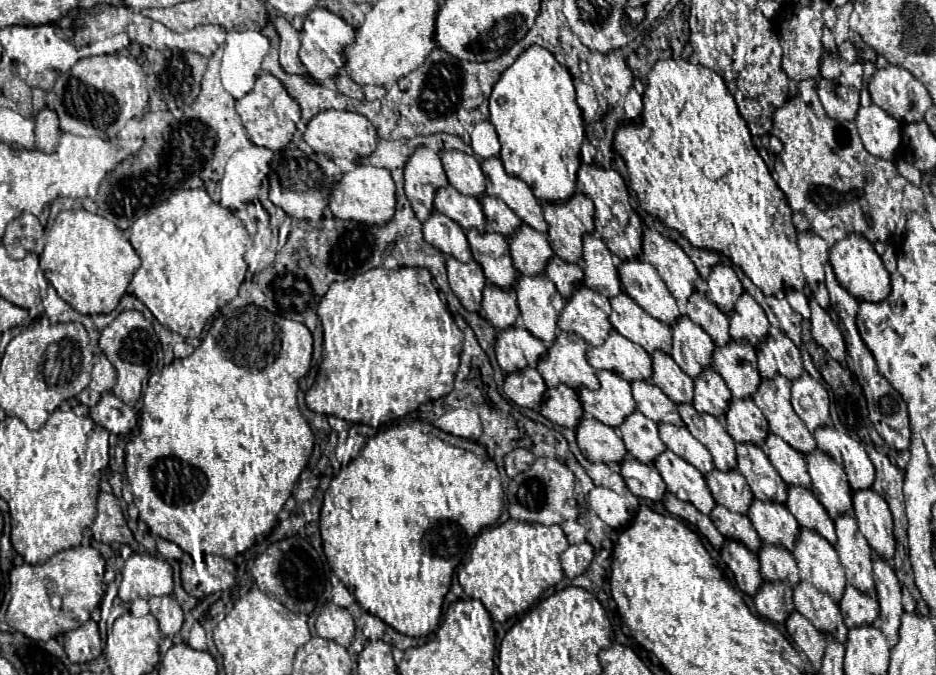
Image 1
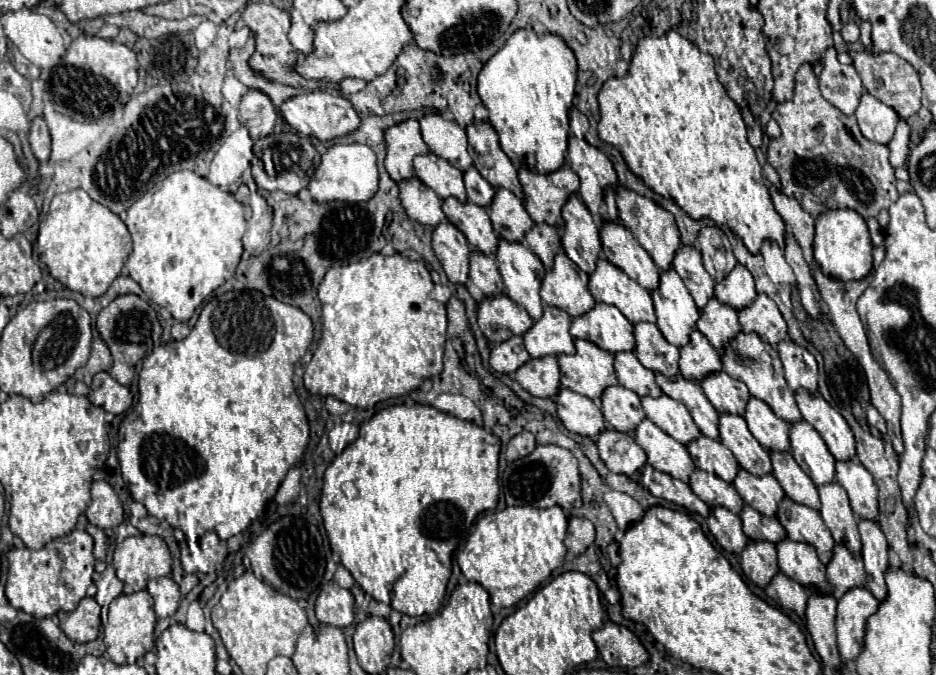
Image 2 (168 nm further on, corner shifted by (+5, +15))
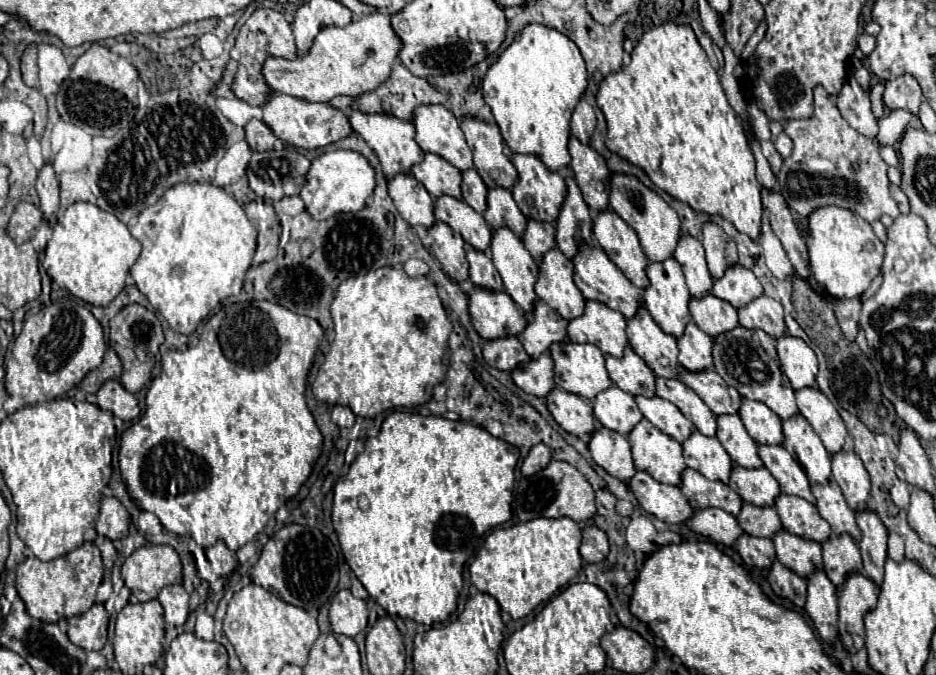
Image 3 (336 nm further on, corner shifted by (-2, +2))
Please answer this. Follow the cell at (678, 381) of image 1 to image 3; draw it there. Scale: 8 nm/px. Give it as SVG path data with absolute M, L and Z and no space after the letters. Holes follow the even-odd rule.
M641 309L637 313L637 317L629 319L627 337L629 337L629 345L633 347L633 351L649 365L649 369L657 377L665 377L665 379L677 379L679 377L677 339L663 333L645 309ZM659 357L665 357L669 363L663 367L659 363Z

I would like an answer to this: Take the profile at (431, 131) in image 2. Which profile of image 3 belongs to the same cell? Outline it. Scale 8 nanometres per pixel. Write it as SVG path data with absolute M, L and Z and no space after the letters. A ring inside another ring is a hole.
M421 105L413 113L413 123L417 129L415 141L425 153L443 157L459 171L473 167L473 153L467 147L459 121L449 109L443 105Z

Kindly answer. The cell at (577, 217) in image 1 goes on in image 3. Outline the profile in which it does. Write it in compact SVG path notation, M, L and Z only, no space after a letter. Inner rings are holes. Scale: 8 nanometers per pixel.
M511 155L511 161L519 173L519 181L515 183L511 193L513 193L513 199L515 199L517 207L521 209L521 213L533 221L555 223L561 213L565 195L567 195L565 179L559 173L549 171L543 165L543 161L539 161L539 157L535 157L535 155Z

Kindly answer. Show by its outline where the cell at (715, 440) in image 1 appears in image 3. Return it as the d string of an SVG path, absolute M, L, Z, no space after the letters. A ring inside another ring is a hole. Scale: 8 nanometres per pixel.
M657 379L657 395L661 399L671 401L679 407L679 411L697 427L699 433L707 437L715 437L717 421L713 411L699 399L699 395L687 387L681 379Z

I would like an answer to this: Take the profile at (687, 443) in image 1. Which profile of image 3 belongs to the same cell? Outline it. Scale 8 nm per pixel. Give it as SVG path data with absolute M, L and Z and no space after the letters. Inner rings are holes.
M635 397L635 401L643 417L677 443L685 443L695 433L693 423L671 401L661 397Z

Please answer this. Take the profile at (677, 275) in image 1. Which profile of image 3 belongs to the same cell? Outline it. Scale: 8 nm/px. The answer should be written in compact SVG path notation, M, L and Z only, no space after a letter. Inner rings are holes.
M611 175L611 209L635 229L641 247L649 261L665 261L673 257L673 251L681 239L677 213L651 189L647 189L637 177L631 175Z

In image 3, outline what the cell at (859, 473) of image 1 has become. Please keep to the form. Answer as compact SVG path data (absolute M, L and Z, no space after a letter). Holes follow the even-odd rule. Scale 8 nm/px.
M817 387L795 391L795 399L799 413L809 421L813 431L823 441L825 449L831 455L843 451L847 429L833 403Z

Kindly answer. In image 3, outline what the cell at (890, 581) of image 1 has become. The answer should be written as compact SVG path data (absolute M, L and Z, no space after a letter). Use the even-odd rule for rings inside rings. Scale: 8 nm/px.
M859 513L857 525L863 533L859 543L863 557L863 575L875 585L883 583L883 565L887 561L887 529L875 513Z

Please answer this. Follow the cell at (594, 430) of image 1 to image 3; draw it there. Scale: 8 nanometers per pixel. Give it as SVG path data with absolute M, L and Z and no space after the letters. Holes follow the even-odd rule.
M557 387L549 393L547 407L553 419L561 425L561 429L575 437L591 435L597 429L591 403L579 395L567 393Z

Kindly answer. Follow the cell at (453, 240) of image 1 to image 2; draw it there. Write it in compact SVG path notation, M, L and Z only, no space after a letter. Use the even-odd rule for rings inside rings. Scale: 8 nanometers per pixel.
M416 176L408 180L398 180L396 184L400 190L400 204L412 220L428 226L446 222L446 214L440 208L442 200L436 196L436 192L432 192L432 188L428 188Z

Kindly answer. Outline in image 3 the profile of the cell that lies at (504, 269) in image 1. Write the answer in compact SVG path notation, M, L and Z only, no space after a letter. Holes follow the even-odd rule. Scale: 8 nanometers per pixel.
M439 197L435 199L435 217L437 221L443 221L453 231L457 231L477 251L489 249L493 233L483 215L471 209L467 203L455 197Z

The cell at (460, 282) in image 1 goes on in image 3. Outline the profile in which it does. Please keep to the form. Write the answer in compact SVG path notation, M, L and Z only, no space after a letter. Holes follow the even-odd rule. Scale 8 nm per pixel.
M437 221L429 235L433 237L433 255L441 263L443 271L453 283L463 283L469 279L469 263L465 257L465 241L449 225Z

